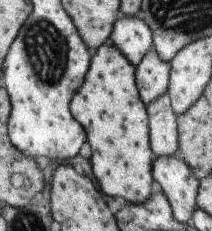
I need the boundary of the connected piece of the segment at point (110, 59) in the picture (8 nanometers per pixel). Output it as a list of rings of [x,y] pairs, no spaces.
[[[111,42],[98,46],[80,89],[70,102],[71,114],[85,128],[93,148],[91,162],[101,190],[113,198],[141,204],[151,194],[153,161],[149,117],[136,85],[136,67]]]

